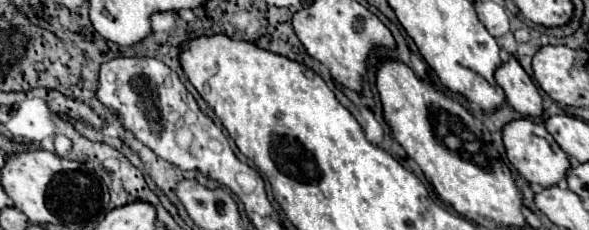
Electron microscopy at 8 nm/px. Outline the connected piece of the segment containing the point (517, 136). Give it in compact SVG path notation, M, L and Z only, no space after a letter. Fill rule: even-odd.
M519 117L519 119L505 123L501 135L503 135L503 145L505 145L509 163L527 181L545 187L545 185L557 185L561 179L565 179L565 173L567 173L571 161L561 151L561 147L555 143L553 135L541 123L535 123L533 119L527 119L527 117Z

